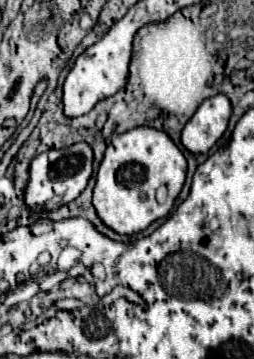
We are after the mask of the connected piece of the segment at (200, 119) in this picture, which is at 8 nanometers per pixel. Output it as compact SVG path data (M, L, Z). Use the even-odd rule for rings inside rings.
M216 94L204 100L182 130L182 144L194 154L206 154L224 134L232 114L228 96Z

